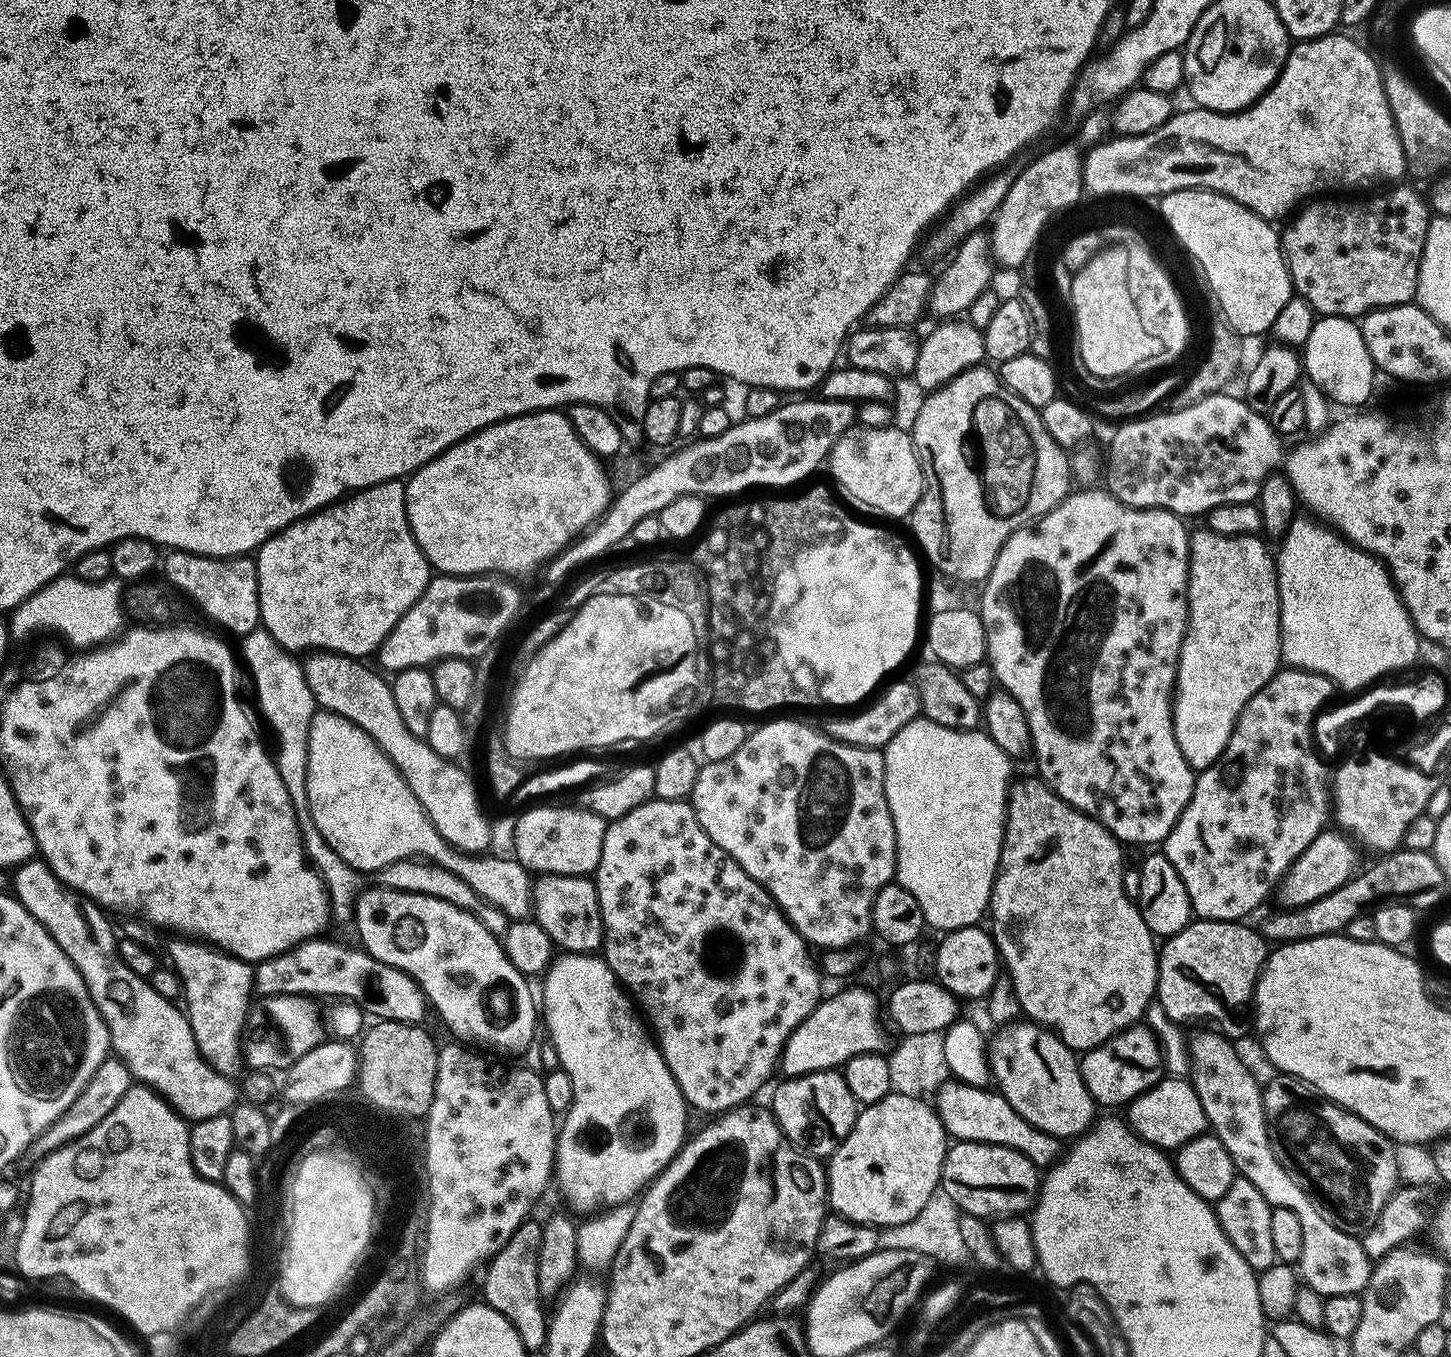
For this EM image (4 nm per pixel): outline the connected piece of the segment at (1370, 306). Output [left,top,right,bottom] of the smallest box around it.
[1282,186,1430,318]

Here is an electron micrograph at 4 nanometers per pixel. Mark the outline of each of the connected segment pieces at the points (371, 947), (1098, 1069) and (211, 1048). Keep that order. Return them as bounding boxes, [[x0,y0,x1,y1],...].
[[354,886,538,1058],[1079,1023,1166,1108],[171,943,254,1073]]

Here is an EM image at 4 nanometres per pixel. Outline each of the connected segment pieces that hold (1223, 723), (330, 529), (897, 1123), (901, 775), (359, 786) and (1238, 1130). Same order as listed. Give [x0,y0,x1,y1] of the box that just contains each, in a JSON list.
[[1172,530,1282,772],[254,480,430,658],[826,1091,950,1230],[882,718,1014,934],[308,711,533,921],[1188,1030,1374,1297]]

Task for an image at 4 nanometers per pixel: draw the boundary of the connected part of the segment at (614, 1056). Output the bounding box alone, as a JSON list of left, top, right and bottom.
[542,952,690,1214]

